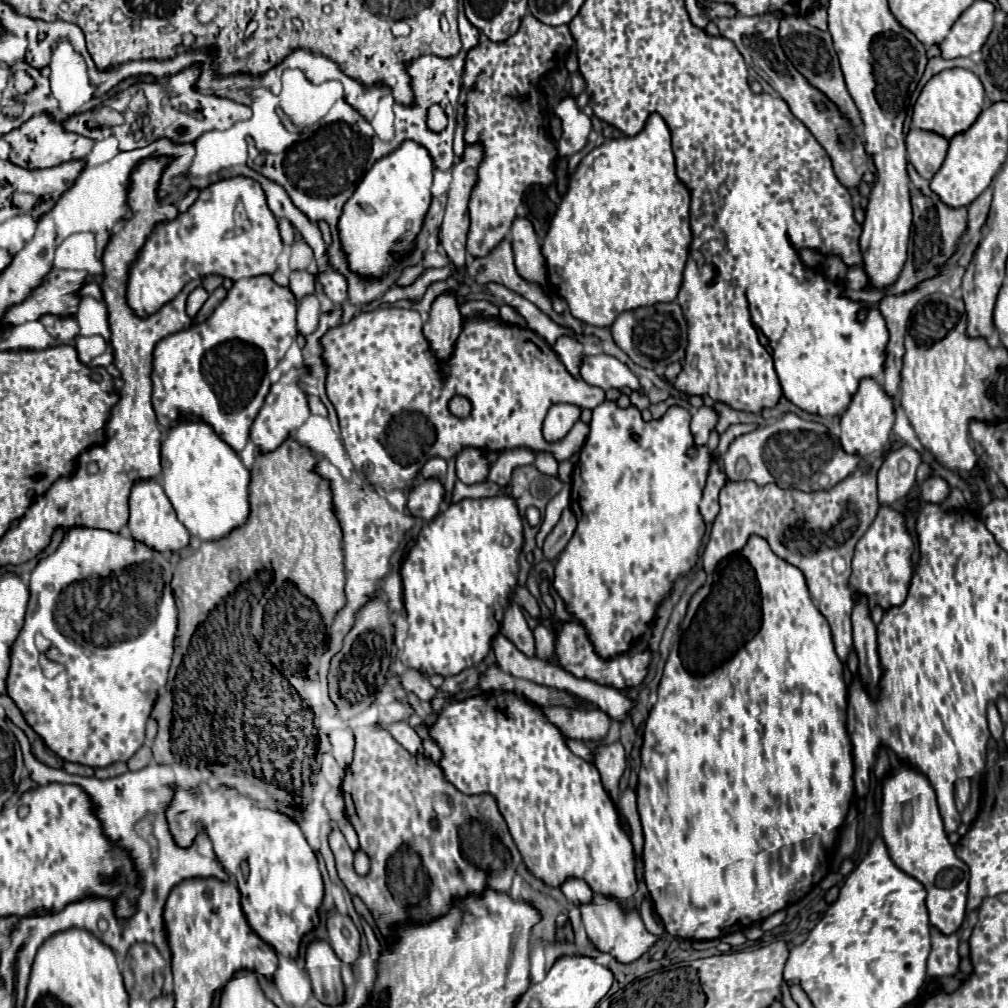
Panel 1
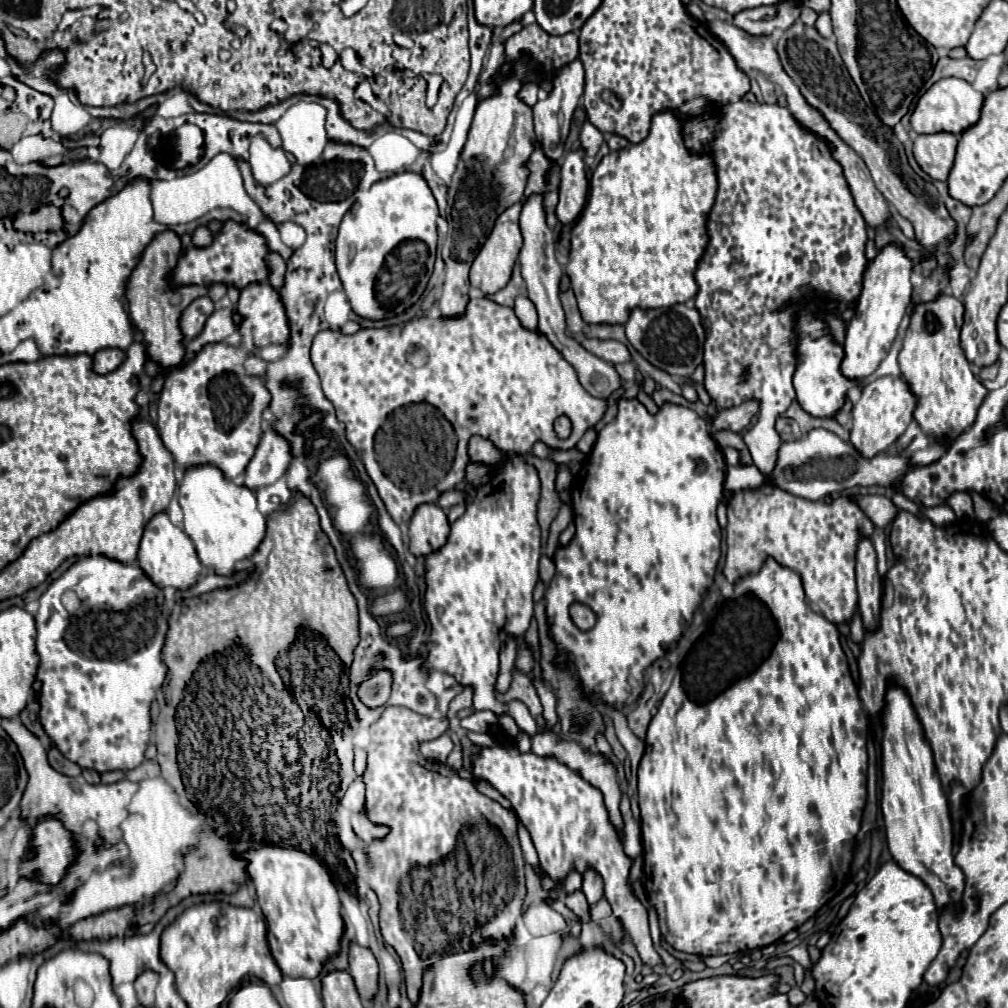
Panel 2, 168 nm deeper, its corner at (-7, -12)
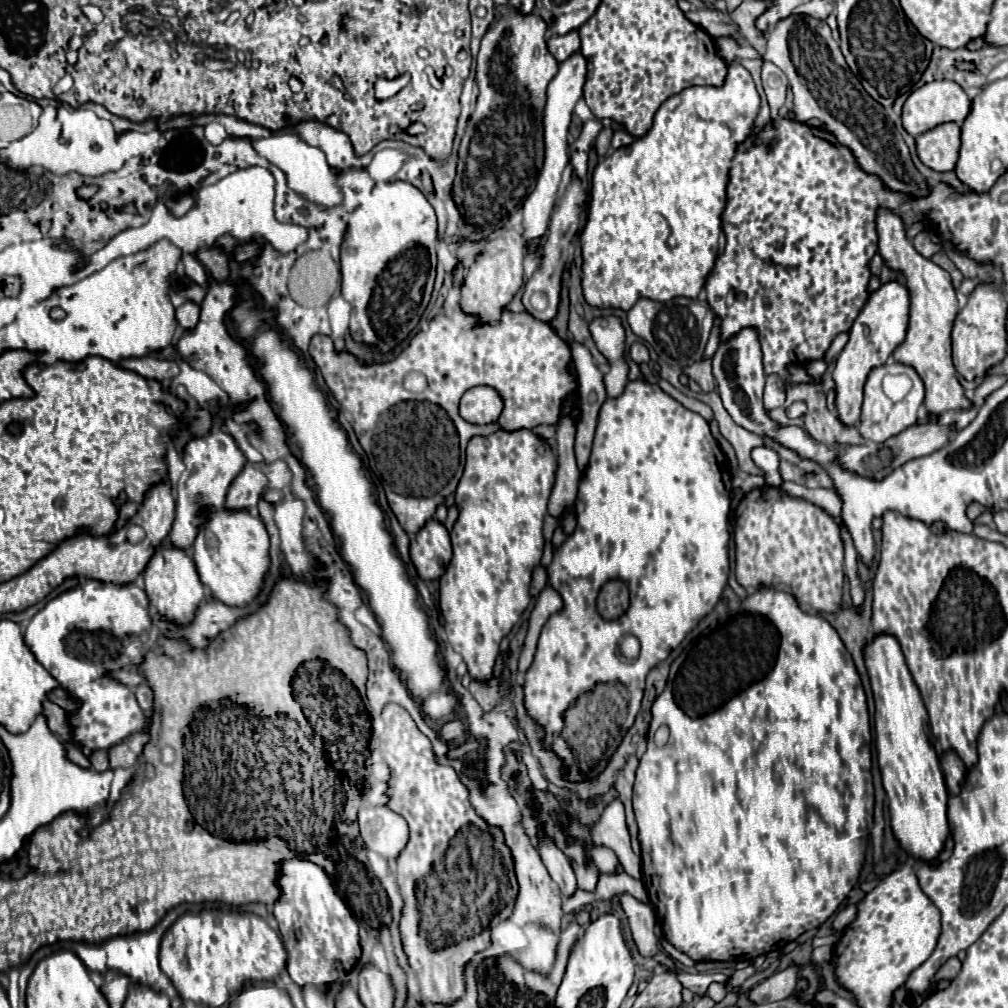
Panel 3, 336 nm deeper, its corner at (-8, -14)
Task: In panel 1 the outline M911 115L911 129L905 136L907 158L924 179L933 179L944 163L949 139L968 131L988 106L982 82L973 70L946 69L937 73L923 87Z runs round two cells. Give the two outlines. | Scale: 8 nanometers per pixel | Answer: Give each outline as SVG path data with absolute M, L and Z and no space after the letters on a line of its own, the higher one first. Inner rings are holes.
M963 68L946 69L934 75L925 84L917 100L911 115L911 128L930 131L947 140L968 131L988 106L982 82L973 70Z
M911 128L905 142L909 163L924 179L933 179L944 163L949 140L930 131Z

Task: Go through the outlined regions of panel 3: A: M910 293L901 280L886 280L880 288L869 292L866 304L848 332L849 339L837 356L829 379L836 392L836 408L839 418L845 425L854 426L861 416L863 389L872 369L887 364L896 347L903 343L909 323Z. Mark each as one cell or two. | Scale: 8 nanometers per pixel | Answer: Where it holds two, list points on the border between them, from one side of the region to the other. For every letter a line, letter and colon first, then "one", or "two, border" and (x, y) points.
A: one

